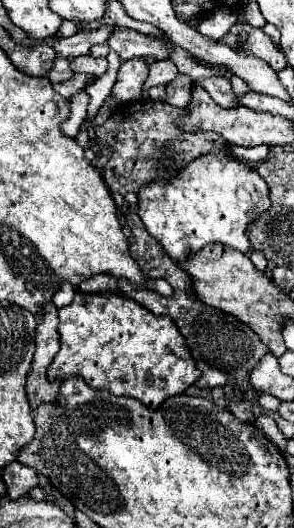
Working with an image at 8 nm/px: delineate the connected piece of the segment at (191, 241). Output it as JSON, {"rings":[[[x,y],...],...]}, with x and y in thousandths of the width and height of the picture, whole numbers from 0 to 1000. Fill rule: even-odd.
{"rings":[[[690,294],[643,309],[582,347],[507,347],[473,362],[473,411],[493,422],[514,449],[527,449],[561,479],[595,494],[622,498],[643,483],[684,475],[711,460],[759,460],[786,472],[813,472],[820,479],[854,475],[854,456],[840,445],[840,430],[908,396],[922,392],[908,347],[874,331],[861,316],[833,305],[765,294]]]}

